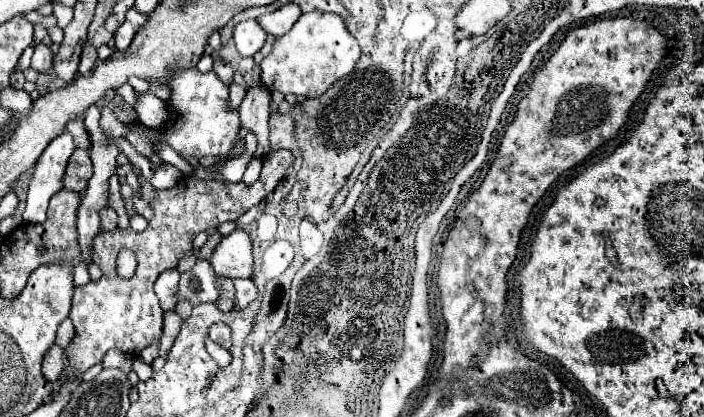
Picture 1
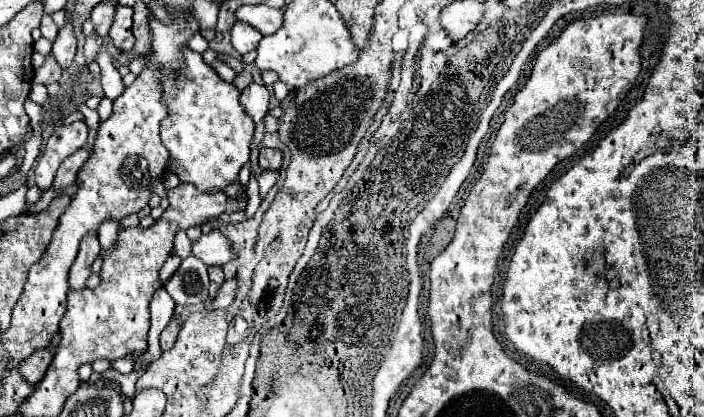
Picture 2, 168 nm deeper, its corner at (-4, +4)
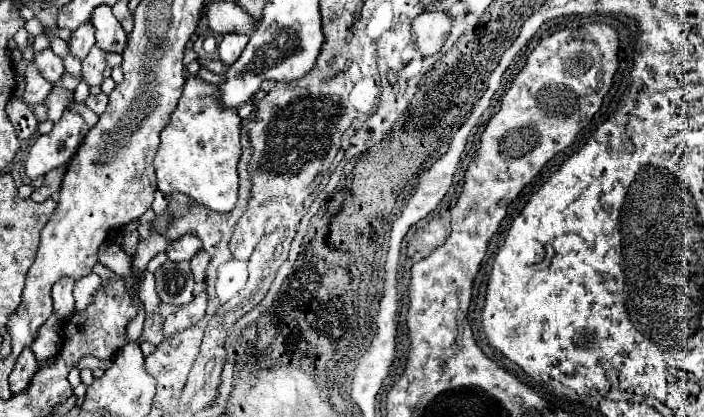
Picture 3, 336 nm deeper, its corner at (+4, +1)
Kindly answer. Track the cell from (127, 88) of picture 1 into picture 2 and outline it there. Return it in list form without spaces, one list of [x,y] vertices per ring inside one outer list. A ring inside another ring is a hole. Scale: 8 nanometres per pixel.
[[[100,54],[96,58],[100,70],[102,70],[102,88],[104,88],[104,96],[110,100],[116,100],[122,92],[124,92],[124,83],[122,76],[118,74],[118,70],[112,64],[110,54]]]

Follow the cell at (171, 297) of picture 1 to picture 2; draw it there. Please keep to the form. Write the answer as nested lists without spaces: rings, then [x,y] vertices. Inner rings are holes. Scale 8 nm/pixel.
[[[172,254],[172,256],[164,262],[164,266],[162,266],[162,270],[160,270],[160,280],[162,280],[162,282],[166,282],[166,280],[168,280],[168,276],[170,276],[170,274],[174,274],[174,270],[180,266],[180,262],[182,262],[182,258],[180,258],[180,256],[176,256],[176,254]]]

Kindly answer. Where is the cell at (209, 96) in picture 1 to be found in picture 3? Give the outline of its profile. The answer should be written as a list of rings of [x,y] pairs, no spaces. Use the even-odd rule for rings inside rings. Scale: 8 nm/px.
[[[188,75],[178,107],[160,133],[160,147],[154,157],[158,189],[164,195],[180,191],[218,213],[234,209],[238,199],[238,161],[242,155],[240,129],[242,119],[236,109],[226,109],[218,101],[218,87]]]

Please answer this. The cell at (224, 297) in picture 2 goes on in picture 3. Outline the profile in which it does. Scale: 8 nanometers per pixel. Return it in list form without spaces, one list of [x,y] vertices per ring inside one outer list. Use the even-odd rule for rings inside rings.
[[[200,291],[188,305],[180,307],[176,313],[172,313],[166,319],[166,323],[164,323],[166,337],[170,337],[172,333],[178,333],[178,331],[198,323],[204,317],[204,313],[206,313],[206,305],[208,305],[208,293]]]

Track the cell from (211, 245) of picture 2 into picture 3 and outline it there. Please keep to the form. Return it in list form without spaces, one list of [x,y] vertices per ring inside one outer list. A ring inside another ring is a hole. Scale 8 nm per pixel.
[[[182,235],[180,239],[172,241],[166,255],[170,261],[190,261],[198,251],[202,251],[202,241],[198,241],[194,235]]]

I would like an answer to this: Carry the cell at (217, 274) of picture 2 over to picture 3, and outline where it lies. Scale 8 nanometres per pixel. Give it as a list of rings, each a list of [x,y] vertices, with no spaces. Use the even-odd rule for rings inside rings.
[[[200,251],[198,255],[192,257],[190,267],[192,267],[192,275],[196,283],[204,283],[206,281],[206,267],[210,263],[210,255],[206,251]]]

